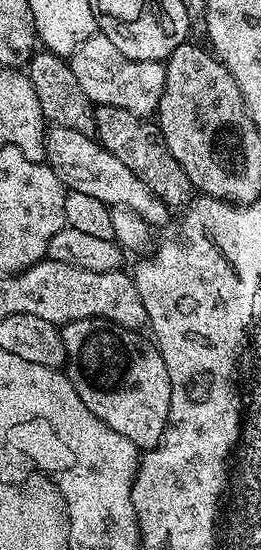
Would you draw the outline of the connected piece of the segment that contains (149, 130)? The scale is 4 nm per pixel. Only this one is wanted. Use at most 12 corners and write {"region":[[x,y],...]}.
{"region":[[95,110],[94,136],[169,207],[193,186],[154,120]]}

